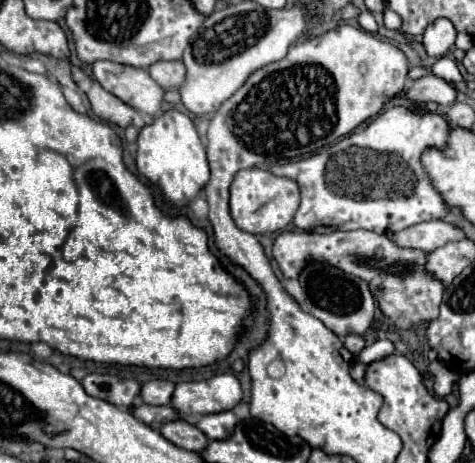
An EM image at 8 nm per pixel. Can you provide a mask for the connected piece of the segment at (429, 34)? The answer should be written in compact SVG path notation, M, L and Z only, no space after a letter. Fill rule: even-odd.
M438 18L424 32L426 54L432 58L442 58L448 50L454 48L454 40L456 40L454 24L446 18Z

